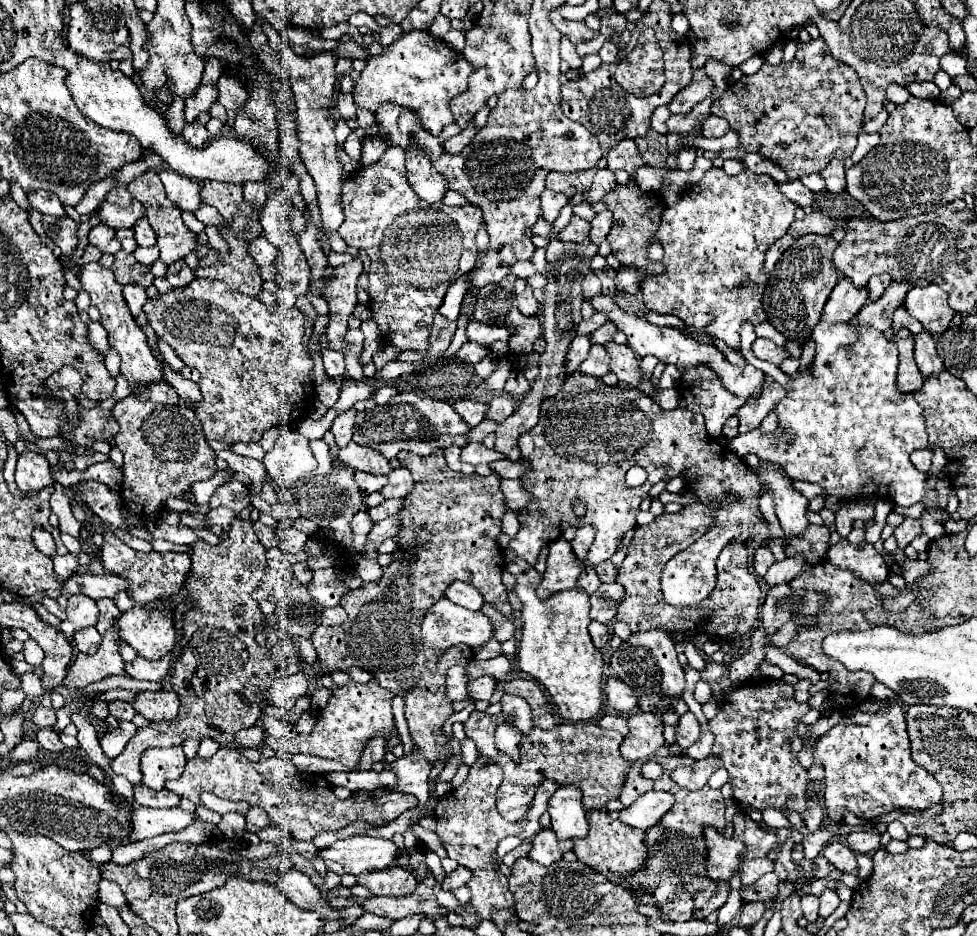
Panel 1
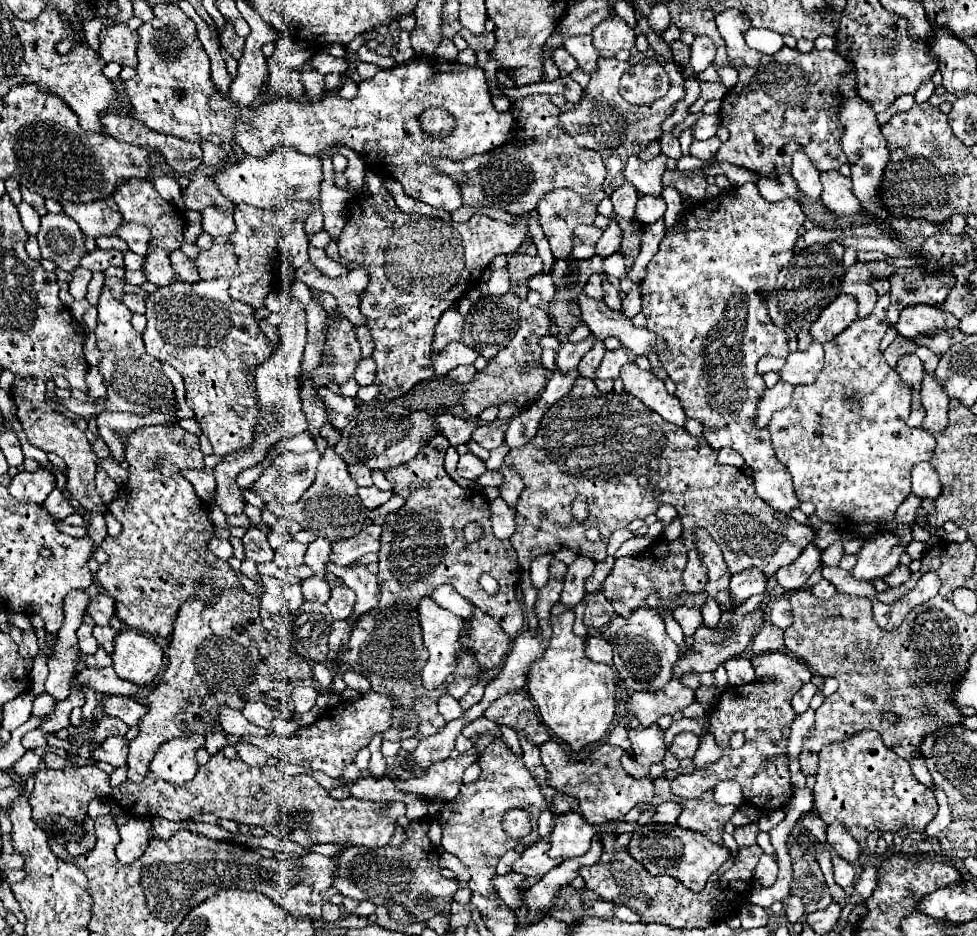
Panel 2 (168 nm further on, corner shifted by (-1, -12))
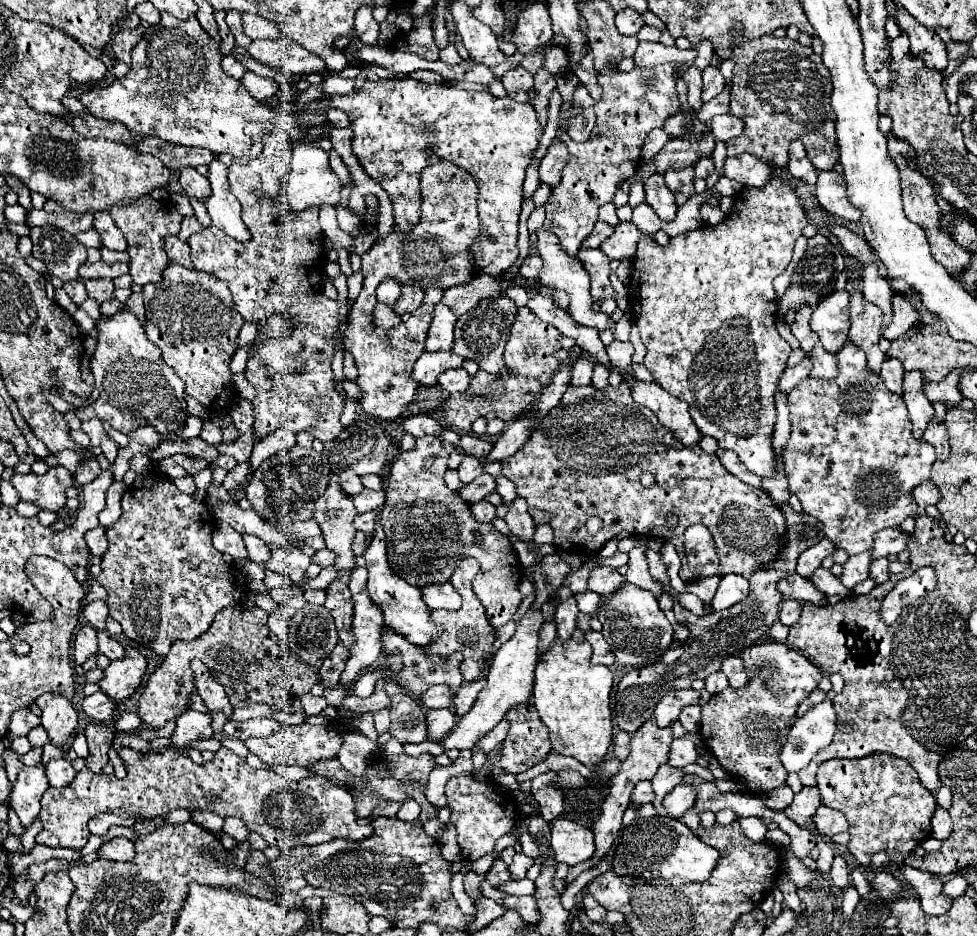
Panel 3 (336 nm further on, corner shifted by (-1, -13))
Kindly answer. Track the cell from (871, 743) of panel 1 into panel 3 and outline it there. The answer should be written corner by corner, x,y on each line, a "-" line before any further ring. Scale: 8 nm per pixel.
872,753
872,755
860,757
860,759
838,759
838,761
832,759
832,761
824,761
824,763
820,765
820,769
818,769
816,781
818,781
816,787
820,789
820,795
822,795
822,803
828,805
828,807
832,807
832,809
838,809
838,811
842,811
842,813
846,815
846,819
848,819
848,823
850,823
850,829
848,829
848,833
850,833
850,853
858,859
860,865
866,865
866,863
872,859
872,855
874,855
876,851
884,849
884,851
888,851
888,853
894,853
894,867
888,867
888,869
898,869
898,863
902,863
904,857
906,857
908,853
912,853
916,845
920,845
926,837
930,837
930,817
932,817
932,813
934,813
934,797
930,795
928,789
924,789
924,785
920,785
920,779
916,777
916,771
912,769
912,765
910,765
908,761
904,761
904,759
900,759
900,757
892,757
892,755
888,755
888,753

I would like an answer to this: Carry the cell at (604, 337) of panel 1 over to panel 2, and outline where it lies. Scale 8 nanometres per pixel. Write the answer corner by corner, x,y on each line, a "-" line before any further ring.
596,340
594,346
586,352
586,356
584,356
584,358
580,360
580,364
578,364
578,372
580,372
580,376
584,376
584,378
592,378
594,372
596,372
596,368
600,366
600,360
602,360
604,352
606,352
604,344
602,344
600,340

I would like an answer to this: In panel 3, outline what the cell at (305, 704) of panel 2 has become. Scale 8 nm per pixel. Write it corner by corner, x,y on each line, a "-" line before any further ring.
306,693
302,697
302,707
304,707
304,713
306,715
318,715
324,707
326,707
326,699
324,697
314,697
312,693

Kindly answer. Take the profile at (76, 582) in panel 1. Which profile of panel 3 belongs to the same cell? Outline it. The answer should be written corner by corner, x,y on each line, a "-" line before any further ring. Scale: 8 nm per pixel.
92,601
92,603
86,603
84,605
84,617
86,621
98,629
98,631
104,631
104,621
108,617
108,605
106,601

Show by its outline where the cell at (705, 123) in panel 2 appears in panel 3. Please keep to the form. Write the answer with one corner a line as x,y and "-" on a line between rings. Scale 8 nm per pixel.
730,113
718,115
710,121
710,131
720,141
730,141
742,133
742,121
738,117
732,117

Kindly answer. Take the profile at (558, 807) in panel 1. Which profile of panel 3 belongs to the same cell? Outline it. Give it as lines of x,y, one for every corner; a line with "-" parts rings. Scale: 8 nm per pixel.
558,817
552,821
552,851
558,863
574,867
576,863
592,857
594,833
572,819

